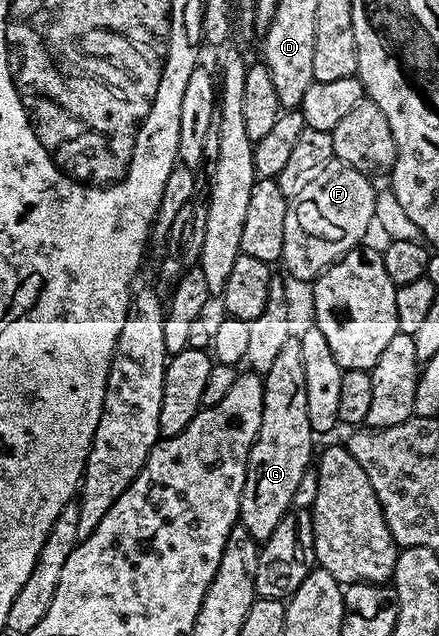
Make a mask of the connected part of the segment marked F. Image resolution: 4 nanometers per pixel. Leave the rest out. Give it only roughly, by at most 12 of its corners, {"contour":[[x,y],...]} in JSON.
{"contour":[[333,162],[291,197],[282,264],[315,281],[373,227],[377,185]]}

